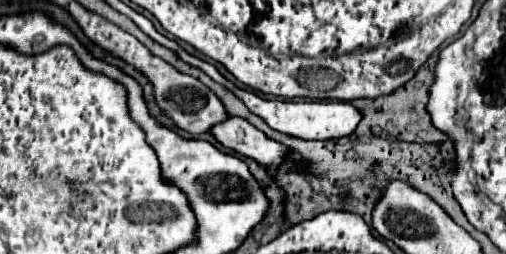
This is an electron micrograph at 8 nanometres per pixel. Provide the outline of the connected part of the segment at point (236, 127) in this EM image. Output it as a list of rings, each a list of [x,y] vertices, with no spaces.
[[[227,117],[225,121],[213,125],[211,135],[223,147],[255,159],[263,167],[279,163],[279,155],[283,155],[283,147],[279,147],[273,139],[267,139],[265,133],[261,133],[257,127],[239,117]]]

